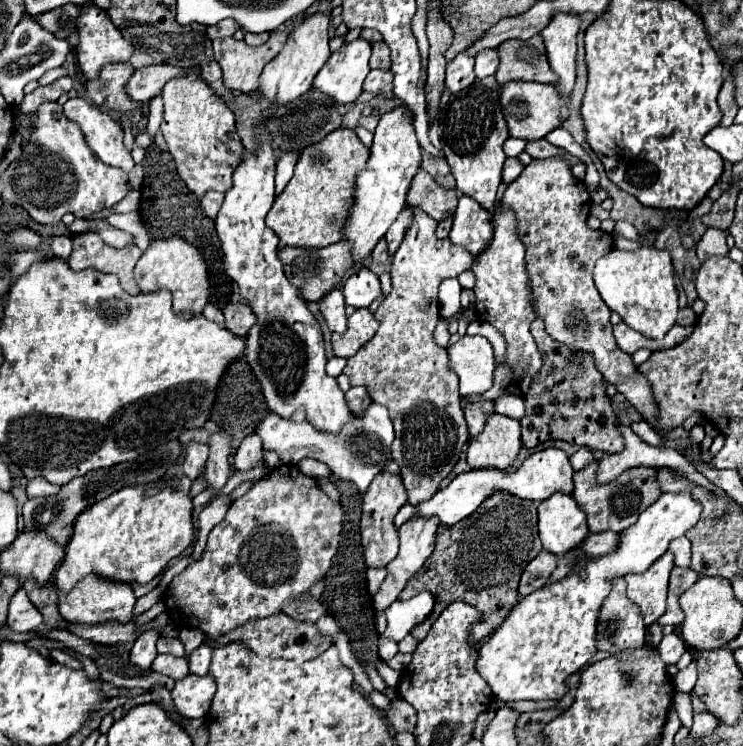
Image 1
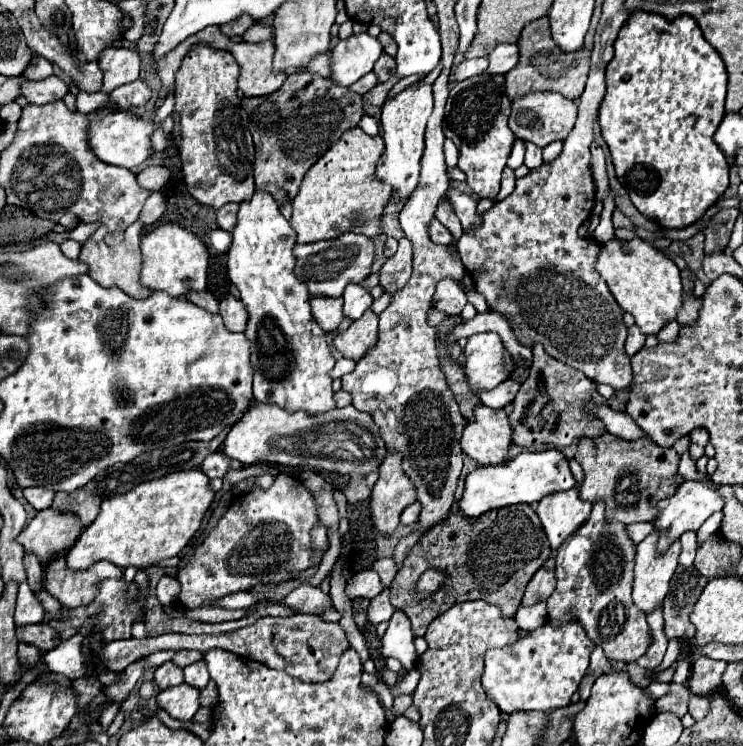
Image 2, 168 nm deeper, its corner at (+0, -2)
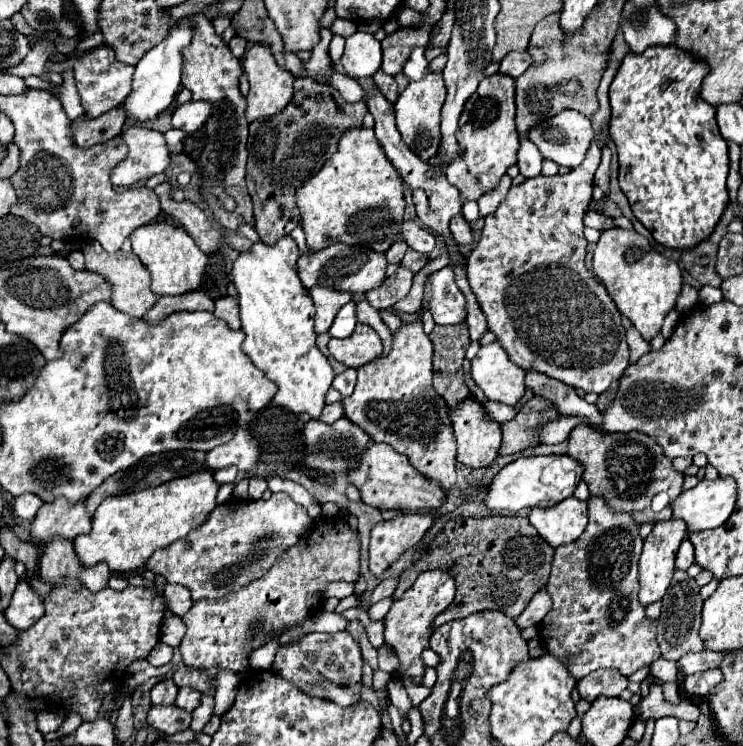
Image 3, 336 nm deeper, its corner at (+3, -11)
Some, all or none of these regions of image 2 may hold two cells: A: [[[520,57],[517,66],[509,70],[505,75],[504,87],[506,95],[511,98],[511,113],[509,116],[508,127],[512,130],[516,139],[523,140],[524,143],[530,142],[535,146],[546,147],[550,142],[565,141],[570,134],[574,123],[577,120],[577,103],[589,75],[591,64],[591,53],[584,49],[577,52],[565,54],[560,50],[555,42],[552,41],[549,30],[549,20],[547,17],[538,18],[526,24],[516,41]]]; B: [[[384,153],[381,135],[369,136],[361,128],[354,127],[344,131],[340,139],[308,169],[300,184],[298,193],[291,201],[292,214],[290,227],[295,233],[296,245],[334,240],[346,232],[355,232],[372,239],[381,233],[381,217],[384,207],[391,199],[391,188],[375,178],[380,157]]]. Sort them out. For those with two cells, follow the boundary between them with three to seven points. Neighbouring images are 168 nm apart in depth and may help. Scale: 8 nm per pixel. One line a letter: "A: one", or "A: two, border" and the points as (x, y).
A: two, border (511, 99), (533, 91), (551, 90), (557, 91), (575, 101)
B: one

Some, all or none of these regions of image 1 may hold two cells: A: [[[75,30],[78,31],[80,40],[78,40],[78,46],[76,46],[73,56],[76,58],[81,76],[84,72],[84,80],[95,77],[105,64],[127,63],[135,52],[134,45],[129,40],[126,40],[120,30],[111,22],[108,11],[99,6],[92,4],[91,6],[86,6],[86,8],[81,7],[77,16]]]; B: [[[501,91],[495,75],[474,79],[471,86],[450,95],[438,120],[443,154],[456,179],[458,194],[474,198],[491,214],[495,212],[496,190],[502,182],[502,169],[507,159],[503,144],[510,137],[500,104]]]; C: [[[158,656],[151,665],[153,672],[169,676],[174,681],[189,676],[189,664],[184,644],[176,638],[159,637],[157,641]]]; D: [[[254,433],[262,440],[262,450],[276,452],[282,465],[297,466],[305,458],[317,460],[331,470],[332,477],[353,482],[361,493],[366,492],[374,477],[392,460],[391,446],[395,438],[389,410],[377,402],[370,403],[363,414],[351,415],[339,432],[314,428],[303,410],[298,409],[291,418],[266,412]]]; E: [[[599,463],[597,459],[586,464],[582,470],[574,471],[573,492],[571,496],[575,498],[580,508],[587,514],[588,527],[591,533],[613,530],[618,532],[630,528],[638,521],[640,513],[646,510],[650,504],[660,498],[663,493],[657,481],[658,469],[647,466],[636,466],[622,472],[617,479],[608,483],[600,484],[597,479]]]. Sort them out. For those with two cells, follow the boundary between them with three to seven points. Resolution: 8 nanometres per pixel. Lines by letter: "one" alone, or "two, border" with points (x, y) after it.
A: one
B: one
C: two, border (158, 653), (171, 653), (176, 656), (186, 657)
D: one
E: one

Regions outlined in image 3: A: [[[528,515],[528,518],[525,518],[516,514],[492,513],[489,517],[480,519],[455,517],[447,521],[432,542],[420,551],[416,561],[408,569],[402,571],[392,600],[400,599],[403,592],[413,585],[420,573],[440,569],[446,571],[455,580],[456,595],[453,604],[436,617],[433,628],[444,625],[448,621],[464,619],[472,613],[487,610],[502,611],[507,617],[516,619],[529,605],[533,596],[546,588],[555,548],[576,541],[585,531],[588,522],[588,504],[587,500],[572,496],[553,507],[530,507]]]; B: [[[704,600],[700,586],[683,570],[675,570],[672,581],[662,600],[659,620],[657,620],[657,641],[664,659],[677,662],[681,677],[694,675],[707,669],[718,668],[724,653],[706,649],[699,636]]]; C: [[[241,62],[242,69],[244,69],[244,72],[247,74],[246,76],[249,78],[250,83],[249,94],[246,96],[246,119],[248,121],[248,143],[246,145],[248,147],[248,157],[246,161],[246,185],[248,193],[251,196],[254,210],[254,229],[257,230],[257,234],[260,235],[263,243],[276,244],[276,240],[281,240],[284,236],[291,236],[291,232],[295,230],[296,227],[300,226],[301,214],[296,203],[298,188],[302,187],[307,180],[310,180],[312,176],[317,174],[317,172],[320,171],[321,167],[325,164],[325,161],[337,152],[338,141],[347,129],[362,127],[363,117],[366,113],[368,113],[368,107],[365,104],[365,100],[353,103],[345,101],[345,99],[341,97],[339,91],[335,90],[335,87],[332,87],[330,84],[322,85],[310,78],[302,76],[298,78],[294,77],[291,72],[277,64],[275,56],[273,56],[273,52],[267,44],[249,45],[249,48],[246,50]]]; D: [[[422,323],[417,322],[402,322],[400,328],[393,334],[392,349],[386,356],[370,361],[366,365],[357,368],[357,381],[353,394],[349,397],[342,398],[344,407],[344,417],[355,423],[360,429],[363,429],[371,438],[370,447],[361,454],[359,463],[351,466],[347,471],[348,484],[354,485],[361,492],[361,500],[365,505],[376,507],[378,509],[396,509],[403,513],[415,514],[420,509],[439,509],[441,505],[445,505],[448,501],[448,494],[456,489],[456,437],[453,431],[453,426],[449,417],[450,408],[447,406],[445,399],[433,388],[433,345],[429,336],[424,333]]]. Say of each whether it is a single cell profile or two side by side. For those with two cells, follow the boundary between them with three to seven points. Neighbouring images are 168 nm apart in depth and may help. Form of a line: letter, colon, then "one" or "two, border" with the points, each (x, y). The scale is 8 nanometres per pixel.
A: two, border (528, 518), (536, 532), (554, 548)
B: two, border (705, 648), (686, 652), (677, 661)
C: two, border (296, 78), (293, 81), (293, 94), (281, 111), (266, 118), (257, 118), (248, 124)
D: two, border (372, 442), (389, 444), (403, 454), (416, 470), (427, 478), (434, 479), (448, 493)

